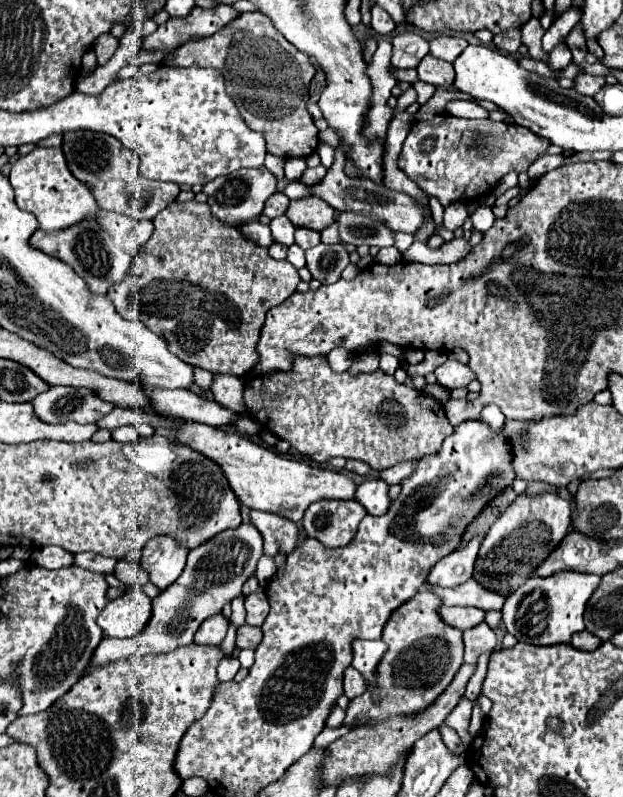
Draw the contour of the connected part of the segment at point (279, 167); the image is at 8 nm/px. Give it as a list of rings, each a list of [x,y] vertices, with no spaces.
[[[267,155],[265,157],[265,167],[281,181],[283,179],[283,165],[285,165],[285,159],[283,157],[277,157],[277,155]]]

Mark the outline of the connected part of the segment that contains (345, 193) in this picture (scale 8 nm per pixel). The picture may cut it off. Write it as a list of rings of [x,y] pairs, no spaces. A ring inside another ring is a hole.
[[[337,145],[337,159],[335,159],[331,171],[327,171],[325,179],[319,185],[309,187],[315,197],[323,197],[335,211],[365,213],[365,215],[379,219],[381,223],[387,223],[387,227],[391,227],[393,231],[403,231],[403,233],[411,233],[411,235],[415,235],[419,231],[419,227],[423,225],[423,221],[427,217],[431,217],[431,209],[427,205],[421,205],[407,193],[387,189],[385,185],[377,185],[371,179],[347,179],[347,175],[343,175],[343,163],[345,163],[345,155],[343,155],[343,149]]]

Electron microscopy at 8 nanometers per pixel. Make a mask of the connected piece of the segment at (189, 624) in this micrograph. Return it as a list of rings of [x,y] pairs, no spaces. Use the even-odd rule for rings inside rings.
[[[241,523],[231,531],[221,531],[219,535],[215,535],[215,539],[203,543],[203,547],[189,551],[187,565],[179,575],[179,579],[153,599],[153,617],[151,623],[147,623],[147,631],[143,631],[143,635],[135,639],[103,637],[85,675],[89,675],[89,671],[93,671],[95,667],[101,667],[109,661],[125,659],[129,655],[167,653],[191,645],[199,625],[205,619],[217,615],[231,599],[241,595],[241,587],[255,573],[255,565],[261,555],[263,555],[263,539],[257,531],[245,533],[245,523]]]

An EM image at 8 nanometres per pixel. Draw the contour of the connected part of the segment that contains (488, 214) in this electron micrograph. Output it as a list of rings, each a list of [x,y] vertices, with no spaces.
[[[477,207],[477,211],[471,215],[471,221],[473,221],[475,231],[485,233],[493,225],[495,215],[493,215],[493,211],[489,207]]]

